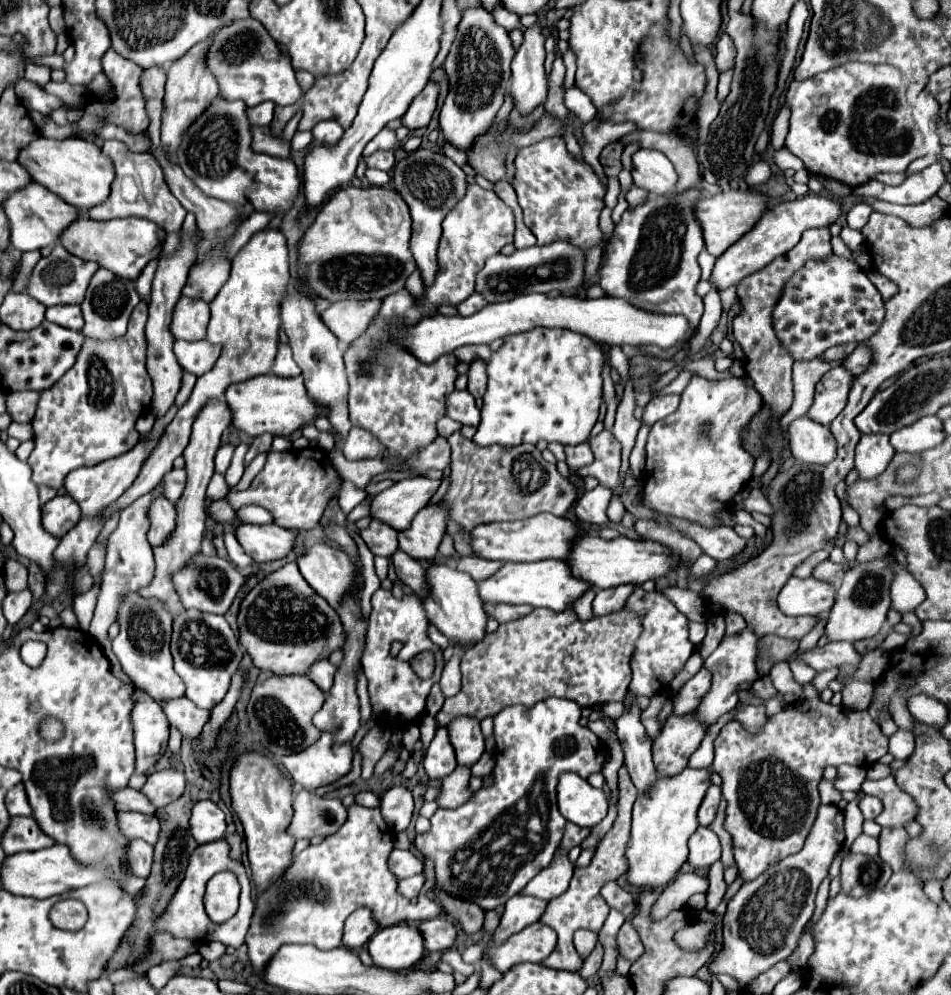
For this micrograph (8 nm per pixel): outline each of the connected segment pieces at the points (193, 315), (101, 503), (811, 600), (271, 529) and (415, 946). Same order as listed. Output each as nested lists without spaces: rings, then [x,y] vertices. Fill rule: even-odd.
[[[181,297],[175,307],[171,333],[175,335],[175,339],[201,341],[207,335],[207,315],[209,307],[205,301]]]
[[[157,441],[155,443],[137,443],[125,455],[119,455],[119,457],[113,457],[109,461],[103,461],[97,467],[81,467],[77,471],[71,471],[65,477],[63,487],[79,503],[83,515],[99,515],[109,503],[113,503],[117,497],[121,497],[121,493],[135,481],[143,461],[149,457],[149,453],[151,453],[151,449],[155,445],[157,445]]]
[[[791,577],[779,593],[779,609],[785,615],[819,615],[827,613],[835,603],[835,587],[815,577]]]
[[[275,523],[271,525],[239,525],[233,531],[255,563],[283,559],[293,551],[295,533]]]
[[[401,923],[385,927],[369,941],[369,955],[373,965],[385,969],[407,969],[423,959],[425,943],[415,925]]]

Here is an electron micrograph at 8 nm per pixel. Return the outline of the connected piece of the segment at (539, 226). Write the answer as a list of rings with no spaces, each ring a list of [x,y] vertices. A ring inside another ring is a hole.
[[[563,137],[543,139],[519,151],[513,187],[523,209],[523,221],[537,237],[537,245],[549,245],[561,239],[587,253],[587,249],[603,241],[599,213],[605,203],[597,197],[603,197],[605,189],[585,161],[575,161],[569,155]]]

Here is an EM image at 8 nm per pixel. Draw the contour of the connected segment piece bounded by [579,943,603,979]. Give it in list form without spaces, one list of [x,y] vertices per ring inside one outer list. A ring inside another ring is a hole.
[[[597,943],[597,947],[591,951],[591,955],[583,961],[583,967],[581,967],[579,975],[585,977],[585,979],[595,977],[597,971],[599,971],[599,967],[601,967],[601,961],[603,961],[603,945]]]

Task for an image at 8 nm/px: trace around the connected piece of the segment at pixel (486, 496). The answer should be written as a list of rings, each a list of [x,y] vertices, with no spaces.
[[[459,431],[449,435],[449,445],[453,451],[451,485],[441,501],[447,505],[447,519],[461,525],[461,531],[453,535],[455,549],[461,557],[473,557],[471,531],[481,523],[519,521],[539,513],[561,517],[577,501],[577,487],[561,477],[557,467],[547,463],[535,445],[477,447]]]

